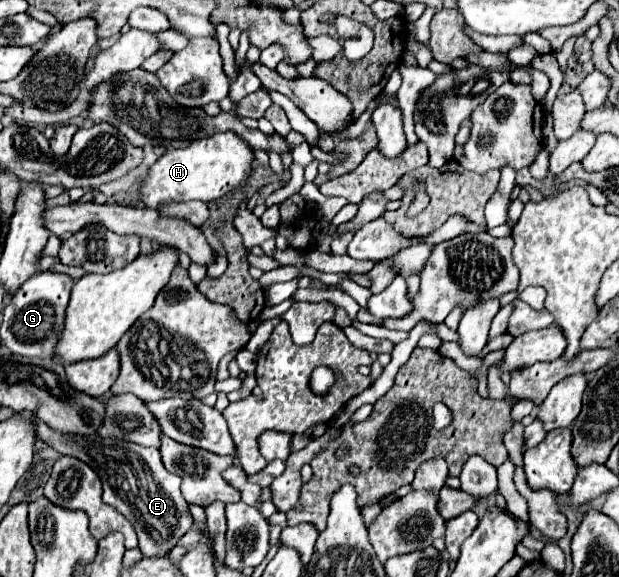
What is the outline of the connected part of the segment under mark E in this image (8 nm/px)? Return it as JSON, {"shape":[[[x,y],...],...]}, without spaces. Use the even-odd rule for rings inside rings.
{"shape":[[[46,422],[36,424],[36,436],[52,446],[60,454],[68,454],[74,458],[80,458],[82,462],[90,464],[100,476],[102,486],[108,488],[102,492],[102,500],[108,506],[114,506],[120,514],[130,514],[130,524],[138,524],[134,528],[138,536],[138,548],[148,558],[162,558],[168,556],[168,552],[178,544],[178,540],[190,530],[192,516],[188,512],[186,500],[180,494],[180,478],[176,474],[170,474],[160,460],[160,454],[156,448],[138,446],[126,440],[114,440],[114,438],[100,438],[96,434],[92,436],[80,436],[80,434],[64,434],[58,430],[52,430]]]}

